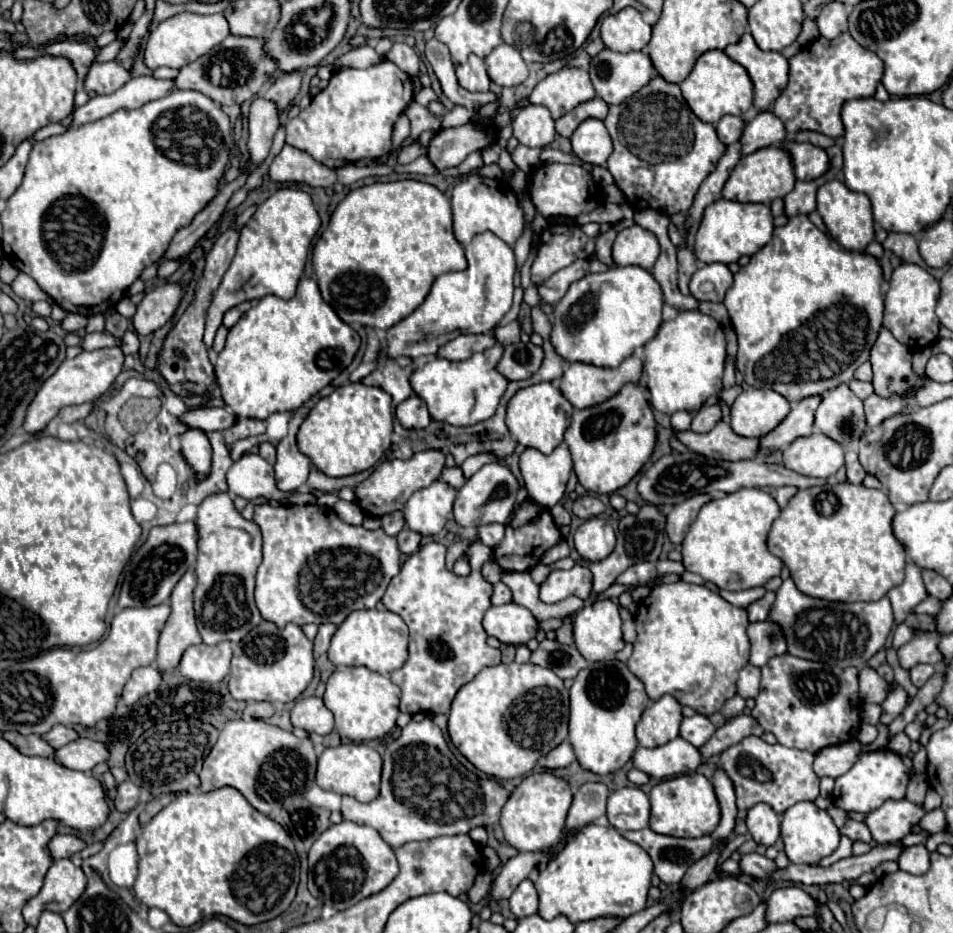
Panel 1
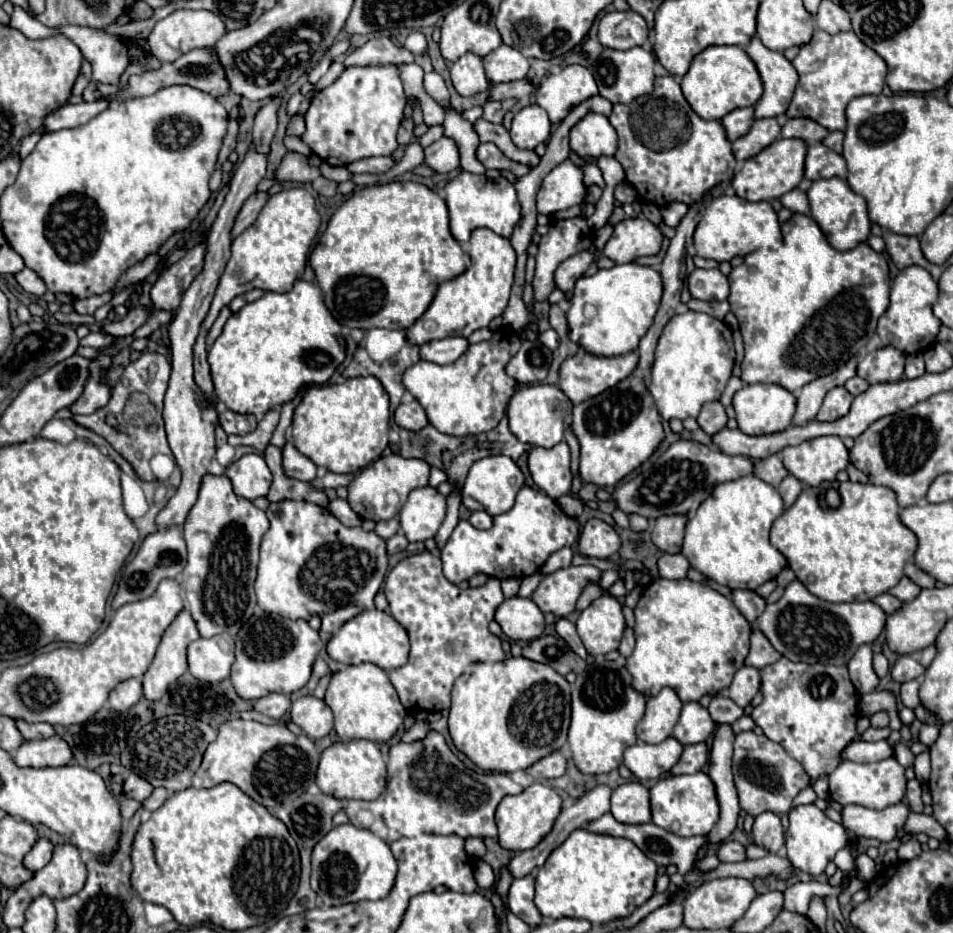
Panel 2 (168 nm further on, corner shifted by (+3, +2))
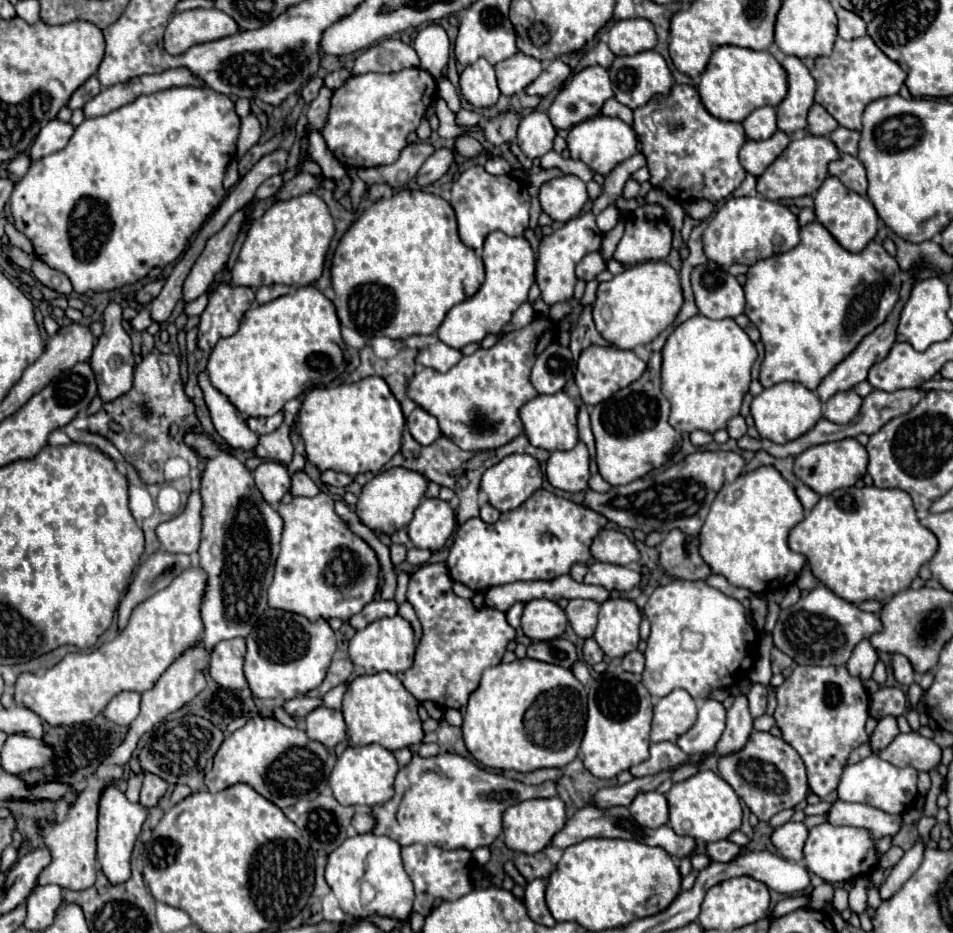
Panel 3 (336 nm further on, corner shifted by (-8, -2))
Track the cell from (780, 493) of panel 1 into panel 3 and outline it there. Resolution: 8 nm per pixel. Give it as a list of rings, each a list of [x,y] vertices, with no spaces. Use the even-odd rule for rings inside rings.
[[[804,484],[796,488],[796,494],[798,494],[798,498],[800,498],[800,502],[802,502],[802,506],[804,506],[806,512],[810,512],[816,506],[816,502],[820,500],[820,494],[812,492],[812,488],[808,488]]]

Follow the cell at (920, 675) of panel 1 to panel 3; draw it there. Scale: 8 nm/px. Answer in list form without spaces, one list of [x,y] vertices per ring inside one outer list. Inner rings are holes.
[[[892,654],[892,672],[894,672],[894,678],[896,678],[898,684],[910,686],[910,684],[914,682],[912,664],[910,664],[908,658],[902,656],[902,654]]]

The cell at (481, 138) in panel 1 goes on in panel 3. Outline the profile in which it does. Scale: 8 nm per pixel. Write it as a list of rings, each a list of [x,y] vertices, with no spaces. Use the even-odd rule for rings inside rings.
[[[446,148],[436,150],[432,156],[428,156],[428,160],[416,172],[416,182],[420,186],[428,186],[428,184],[436,182],[438,178],[442,178],[446,174],[446,170],[450,168],[452,162],[454,162],[454,154],[450,150],[446,150]]]

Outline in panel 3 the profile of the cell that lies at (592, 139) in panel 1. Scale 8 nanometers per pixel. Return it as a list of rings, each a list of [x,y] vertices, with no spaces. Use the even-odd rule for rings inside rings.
[[[594,116],[590,120],[584,120],[576,124],[570,134],[568,134],[568,150],[572,160],[582,160],[592,172],[598,172],[602,176],[608,176],[620,162],[628,160],[630,156],[636,154],[636,132],[632,126],[622,122],[620,118],[610,118],[610,116]]]

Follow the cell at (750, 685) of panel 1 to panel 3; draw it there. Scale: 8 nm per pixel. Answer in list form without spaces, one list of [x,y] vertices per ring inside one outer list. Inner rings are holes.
[[[752,684],[748,690],[748,702],[750,702],[750,712],[752,718],[758,718],[766,712],[766,694],[768,690],[762,684]]]

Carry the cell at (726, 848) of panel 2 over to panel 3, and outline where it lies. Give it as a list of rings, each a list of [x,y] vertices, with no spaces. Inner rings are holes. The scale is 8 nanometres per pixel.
[[[718,840],[718,842],[706,844],[706,854],[714,862],[730,862],[738,856],[738,852],[740,852],[740,846],[730,840]]]

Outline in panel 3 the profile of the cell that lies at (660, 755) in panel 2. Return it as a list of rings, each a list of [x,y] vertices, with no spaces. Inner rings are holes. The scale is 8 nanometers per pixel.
[[[658,742],[650,744],[650,758],[638,766],[630,768],[632,776],[650,776],[658,774],[662,770],[674,770],[678,768],[688,756],[674,744],[674,742]]]

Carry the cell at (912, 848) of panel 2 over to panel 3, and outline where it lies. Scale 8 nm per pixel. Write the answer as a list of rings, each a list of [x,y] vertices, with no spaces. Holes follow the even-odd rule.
[[[922,816],[920,818],[920,822],[918,822],[918,832],[920,832],[920,838],[926,842],[928,840],[928,834],[930,834],[930,830],[932,830],[932,826],[936,824],[936,818],[930,818],[930,816]]]

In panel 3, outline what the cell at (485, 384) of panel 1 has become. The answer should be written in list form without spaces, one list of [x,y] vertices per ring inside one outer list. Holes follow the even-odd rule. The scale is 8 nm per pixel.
[[[536,316],[528,326],[506,334],[488,350],[478,348],[472,356],[464,356],[448,372],[420,368],[408,380],[406,394],[416,406],[436,416],[440,430],[462,450],[494,450],[524,432],[518,410],[522,404],[538,396],[530,382],[530,370],[538,356],[538,342],[550,328],[550,318]]]

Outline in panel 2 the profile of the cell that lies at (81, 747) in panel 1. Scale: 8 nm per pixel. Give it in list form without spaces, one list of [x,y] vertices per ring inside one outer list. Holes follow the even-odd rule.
[[[51,736],[47,740],[27,740],[13,754],[17,766],[67,766],[73,762],[73,752],[61,736]]]

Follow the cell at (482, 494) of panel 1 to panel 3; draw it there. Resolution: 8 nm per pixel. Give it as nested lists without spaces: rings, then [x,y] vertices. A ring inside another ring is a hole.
[[[512,454],[484,472],[482,490],[494,508],[510,512],[540,490],[542,480],[544,474],[534,456]]]

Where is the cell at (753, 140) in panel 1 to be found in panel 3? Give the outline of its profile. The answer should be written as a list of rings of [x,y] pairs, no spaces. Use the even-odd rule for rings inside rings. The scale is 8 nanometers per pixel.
[[[780,130],[772,138],[762,140],[762,142],[748,140],[740,150],[740,164],[744,166],[744,170],[748,174],[758,178],[782,154],[782,150],[788,146],[788,142],[790,142],[790,138]]]

